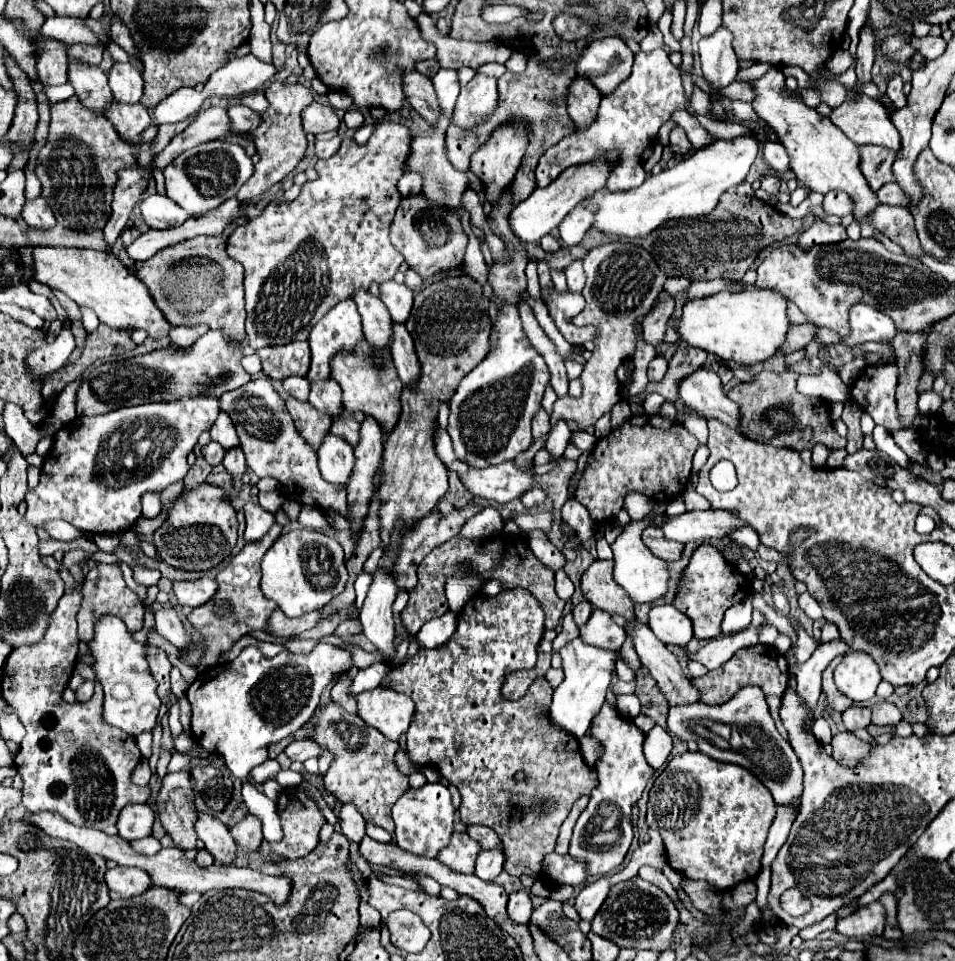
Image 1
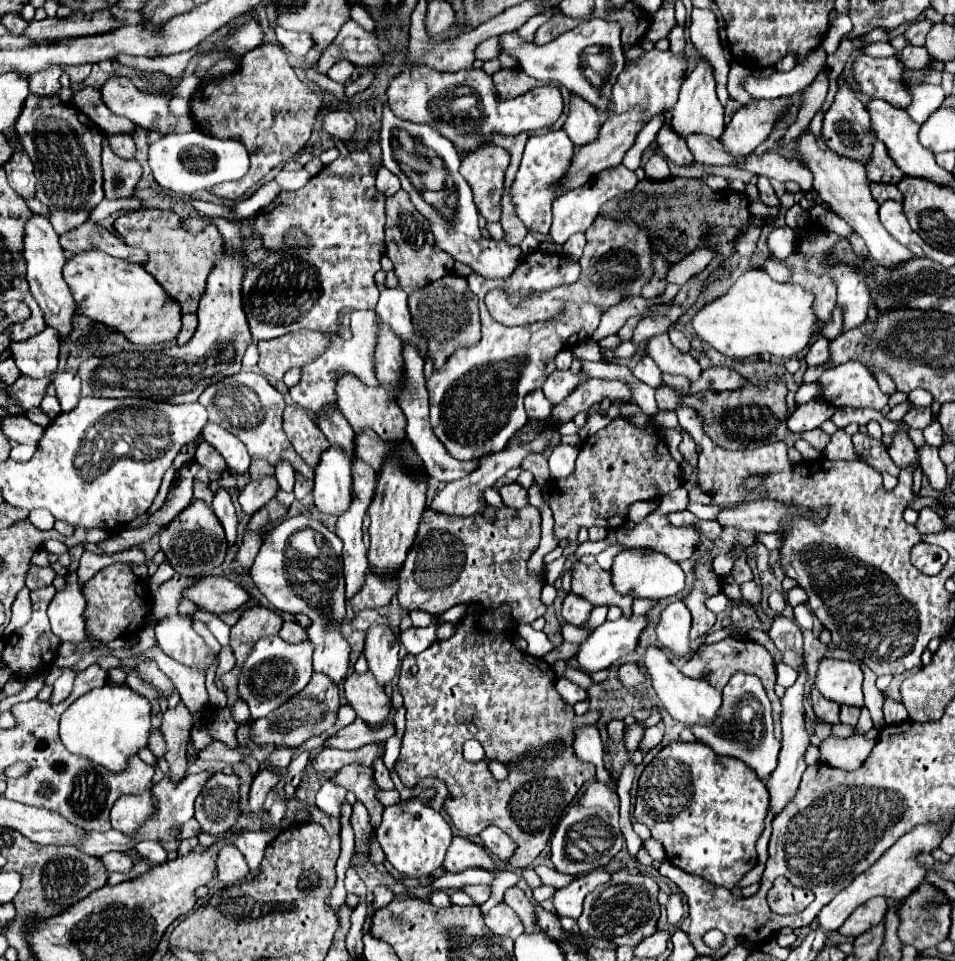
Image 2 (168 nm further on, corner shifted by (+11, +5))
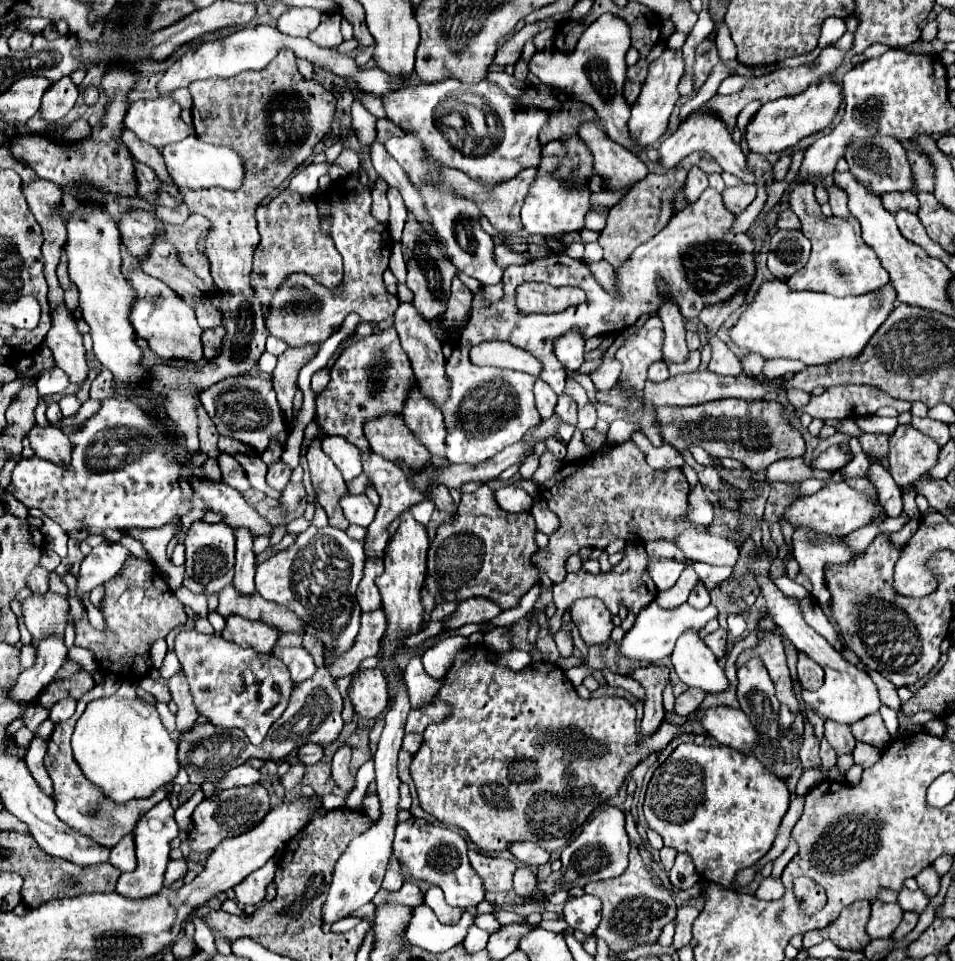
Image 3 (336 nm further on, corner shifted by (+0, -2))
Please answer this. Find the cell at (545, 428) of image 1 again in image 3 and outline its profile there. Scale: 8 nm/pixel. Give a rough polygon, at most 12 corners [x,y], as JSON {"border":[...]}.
{"border":[[542,380],[534,384],[536,408],[546,420],[554,414],[556,392]]}

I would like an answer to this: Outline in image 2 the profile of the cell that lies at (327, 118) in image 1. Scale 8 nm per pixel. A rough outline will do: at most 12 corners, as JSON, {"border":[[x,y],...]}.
{"border":[[345,109],[323,117],[323,129],[347,143],[357,129],[355,119]]}

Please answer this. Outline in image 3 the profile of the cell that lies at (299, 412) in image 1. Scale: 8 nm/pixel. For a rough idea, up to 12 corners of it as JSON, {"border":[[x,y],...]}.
{"border":[[306,448],[316,498],[330,526],[346,530],[338,500],[348,492],[342,472],[322,450]]}

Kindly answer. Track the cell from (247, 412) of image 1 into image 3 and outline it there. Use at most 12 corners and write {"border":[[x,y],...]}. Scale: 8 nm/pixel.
{"border":[[236,376],[202,392],[222,436],[262,454],[288,426],[270,378]]}

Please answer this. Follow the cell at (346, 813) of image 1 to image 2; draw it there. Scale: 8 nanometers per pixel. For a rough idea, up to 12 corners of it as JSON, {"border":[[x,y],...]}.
{"border":[[327,779],[317,791],[317,807],[339,815],[345,787]]}

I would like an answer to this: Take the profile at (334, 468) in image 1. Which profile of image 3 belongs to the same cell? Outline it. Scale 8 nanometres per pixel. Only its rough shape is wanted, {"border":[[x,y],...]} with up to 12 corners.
{"border":[[346,494],[340,500],[350,524],[368,526],[376,506],[364,494]]}

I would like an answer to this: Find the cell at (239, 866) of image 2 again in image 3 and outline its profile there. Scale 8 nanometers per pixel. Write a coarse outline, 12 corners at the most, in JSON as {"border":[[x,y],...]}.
{"border":[[276,860],[246,876],[236,888],[236,900],[258,904],[274,880]]}

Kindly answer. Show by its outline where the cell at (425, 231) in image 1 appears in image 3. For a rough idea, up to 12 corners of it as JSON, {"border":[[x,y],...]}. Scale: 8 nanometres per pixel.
{"border":[[408,212],[402,254],[414,306],[444,312],[456,266]]}

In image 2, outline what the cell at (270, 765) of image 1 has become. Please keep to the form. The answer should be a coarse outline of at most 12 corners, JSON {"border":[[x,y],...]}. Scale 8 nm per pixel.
{"border":[[275,749],[271,767],[285,771],[293,759],[295,749]]}

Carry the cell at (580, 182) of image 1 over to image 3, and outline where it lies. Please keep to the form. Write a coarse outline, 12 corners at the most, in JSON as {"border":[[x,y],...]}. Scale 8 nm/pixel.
{"border":[[680,50],[650,64],[628,122],[636,148],[668,128],[684,74]]}

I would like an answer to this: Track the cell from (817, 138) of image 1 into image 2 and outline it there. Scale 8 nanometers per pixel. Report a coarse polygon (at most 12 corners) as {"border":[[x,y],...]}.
{"border":[[799,137],[817,197],[857,231],[879,265],[915,255],[879,221],[865,167],[825,139]]}

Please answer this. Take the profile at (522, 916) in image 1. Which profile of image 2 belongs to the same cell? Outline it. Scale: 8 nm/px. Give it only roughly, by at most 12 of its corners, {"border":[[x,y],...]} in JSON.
{"border":[[499,903],[485,915],[493,935],[517,939],[521,919],[509,905]]}

